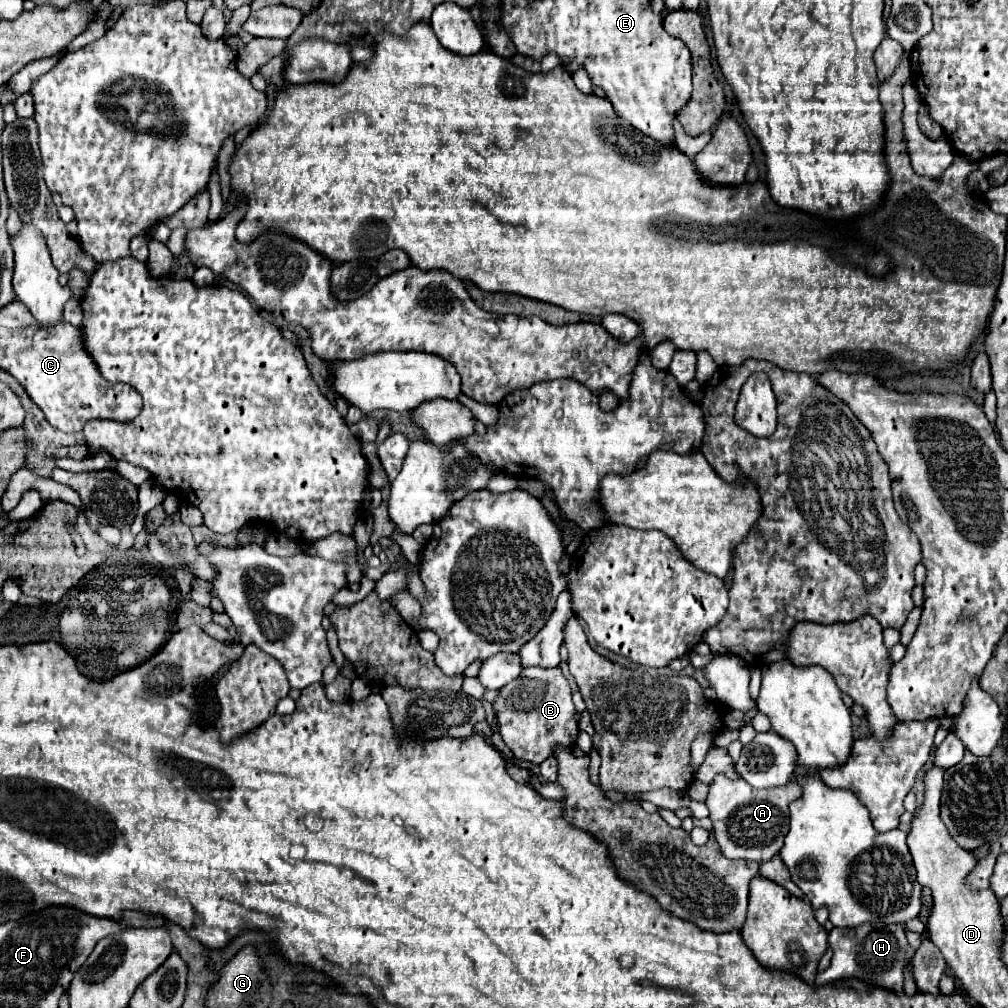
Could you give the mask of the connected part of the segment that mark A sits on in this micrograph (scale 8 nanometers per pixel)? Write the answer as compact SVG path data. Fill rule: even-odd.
M719 774L709 786L709 796L705 804L711 812L709 818L713 822L713 830L717 832L717 842L723 856L755 860L761 864L779 854L783 840L789 832L789 804L797 800L797 796L801 798L801 792L803 790L795 780L779 788L755 790L749 788L743 778L729 780Z

